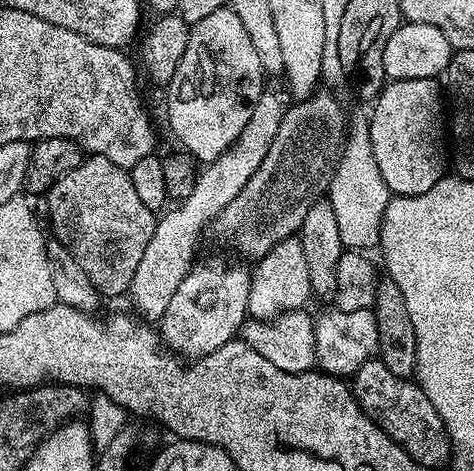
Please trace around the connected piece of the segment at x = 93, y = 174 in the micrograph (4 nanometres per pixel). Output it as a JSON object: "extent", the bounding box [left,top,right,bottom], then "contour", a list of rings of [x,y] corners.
{"extent":[44,156,156,300],"contour":[[[86,156],[72,172],[56,180],[44,201],[50,209],[53,237],[70,250],[101,297],[106,300],[121,294],[123,297],[143,259],[156,221],[155,211],[141,202],[129,173],[107,158]]]}

